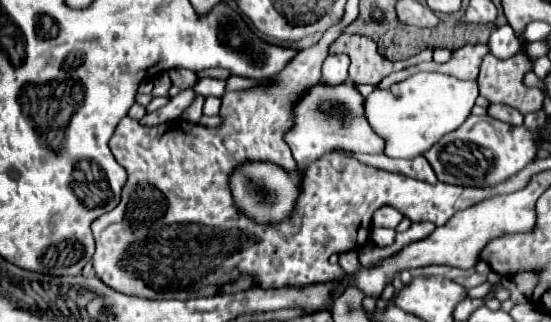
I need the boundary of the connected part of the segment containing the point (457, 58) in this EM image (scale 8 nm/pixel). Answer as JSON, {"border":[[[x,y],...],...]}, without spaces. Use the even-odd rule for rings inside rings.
{"border":[[[475,44],[475,46],[463,46],[459,50],[453,52],[453,58],[445,64],[437,64],[437,62],[421,62],[417,66],[411,66],[411,68],[405,68],[401,72],[393,72],[389,74],[379,86],[383,84],[393,84],[393,82],[399,82],[399,80],[405,80],[409,76],[413,76],[415,72],[443,72],[443,74],[449,74],[449,76],[457,76],[457,78],[463,78],[463,80],[475,80],[477,74],[479,74],[479,66],[481,66],[481,60],[483,56],[489,54],[489,44]]]}

